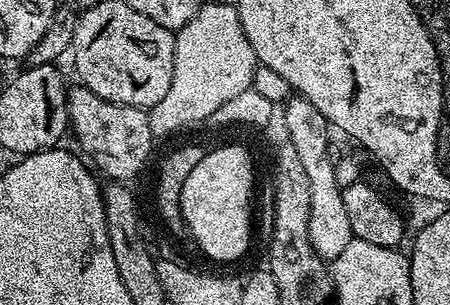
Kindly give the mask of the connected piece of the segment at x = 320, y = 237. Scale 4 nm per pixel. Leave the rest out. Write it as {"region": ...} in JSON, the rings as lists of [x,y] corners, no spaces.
{"region":[[[301,96],[291,97],[283,107],[288,142],[294,146],[310,183],[309,233],[313,250],[325,262],[336,260],[354,238],[350,226],[348,203],[337,182],[335,161],[329,155],[332,134],[328,120],[318,108]]]}

